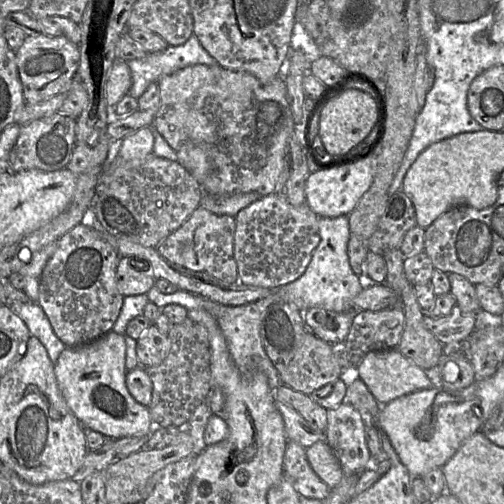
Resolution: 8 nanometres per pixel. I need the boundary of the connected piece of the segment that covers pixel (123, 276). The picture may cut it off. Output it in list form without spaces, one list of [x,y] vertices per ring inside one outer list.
[[[120,257],[116,269],[117,286],[120,293],[124,297],[147,294],[148,291],[155,285],[155,281],[156,281],[154,275],[145,275],[139,272],[138,270],[136,270],[131,265],[131,259],[143,260],[136,257]]]

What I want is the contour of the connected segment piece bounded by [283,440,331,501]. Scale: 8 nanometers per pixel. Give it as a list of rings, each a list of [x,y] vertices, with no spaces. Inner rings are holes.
[[[287,441],[283,471],[297,493],[305,498],[322,501],[331,491],[311,468],[306,457],[306,449],[294,441]]]

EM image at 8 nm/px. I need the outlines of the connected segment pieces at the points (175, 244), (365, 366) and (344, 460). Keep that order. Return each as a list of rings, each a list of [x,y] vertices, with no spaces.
[[[201,206],[175,232],[165,238],[157,247],[158,253],[167,261],[184,269],[210,274],[227,283],[239,282],[237,264],[234,259],[235,217],[217,215]]]
[[[398,349],[367,353],[356,366],[355,376],[365,383],[373,397],[382,405],[400,396],[432,387],[426,372],[408,360]]]
[[[350,403],[327,410],[324,439],[337,457],[344,475],[360,474],[369,467],[371,454],[365,440],[365,425]]]

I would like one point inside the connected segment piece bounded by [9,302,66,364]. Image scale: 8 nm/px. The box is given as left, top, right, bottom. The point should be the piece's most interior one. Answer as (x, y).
(33, 315)

